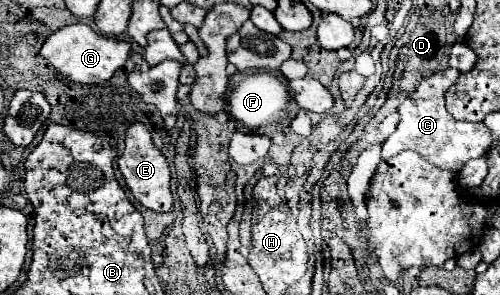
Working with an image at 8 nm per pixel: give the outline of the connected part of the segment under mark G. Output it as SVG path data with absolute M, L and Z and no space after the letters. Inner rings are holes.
M71 24L71 26L59 28L41 46L41 56L63 76L67 76L69 80L79 82L79 84L99 84L99 82L109 80L113 76L113 72L119 70L127 62L129 52L131 52L129 42L105 38L105 36L93 32L85 24Z

